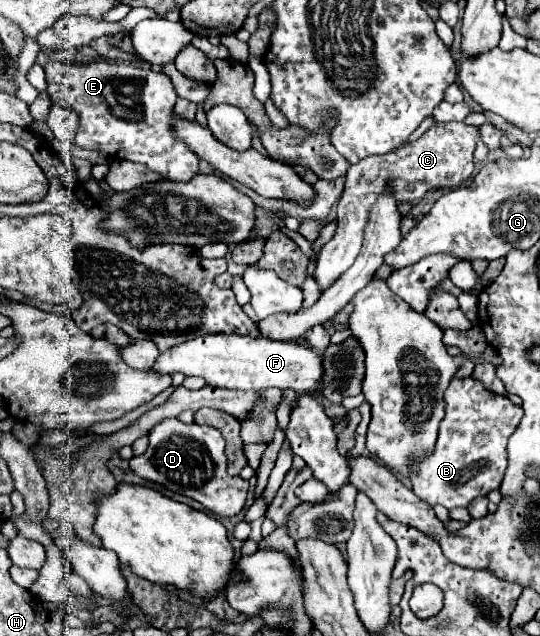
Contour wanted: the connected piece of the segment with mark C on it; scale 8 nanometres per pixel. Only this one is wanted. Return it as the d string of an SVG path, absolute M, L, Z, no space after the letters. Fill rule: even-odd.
M437 123L429 127L423 137L415 143L409 143L397 151L385 155L371 155L361 163L355 163L347 171L345 191L337 205L337 233L335 237L321 249L317 257L315 279L319 291L329 289L357 259L363 243L363 229L369 217L369 207L377 201L377 195L385 189L385 185L393 187L395 199L403 201L419 201L427 191L435 187L453 187L465 183L473 173L473 151L477 143L479 131L477 127L469 127L465 123Z

